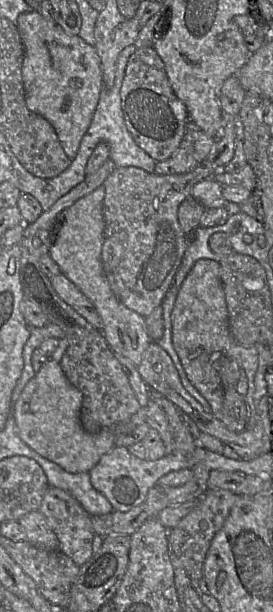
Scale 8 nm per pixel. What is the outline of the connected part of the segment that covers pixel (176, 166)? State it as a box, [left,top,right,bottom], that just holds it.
[154,119,199,175]

